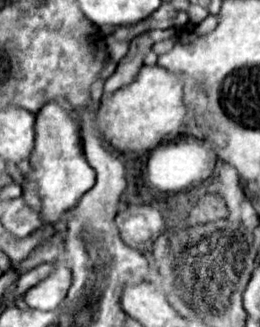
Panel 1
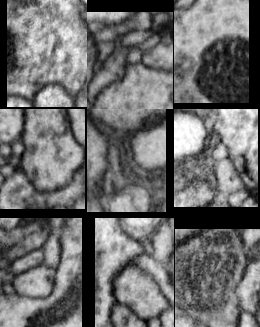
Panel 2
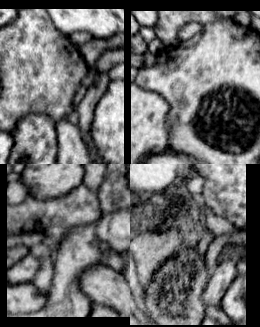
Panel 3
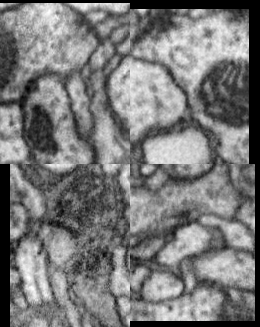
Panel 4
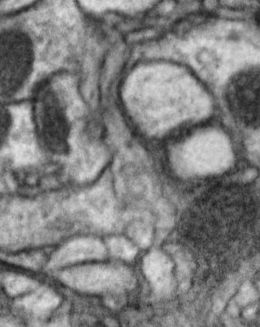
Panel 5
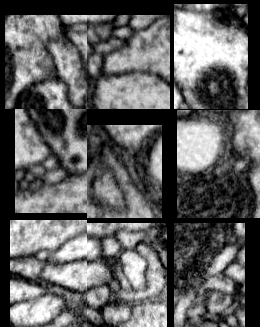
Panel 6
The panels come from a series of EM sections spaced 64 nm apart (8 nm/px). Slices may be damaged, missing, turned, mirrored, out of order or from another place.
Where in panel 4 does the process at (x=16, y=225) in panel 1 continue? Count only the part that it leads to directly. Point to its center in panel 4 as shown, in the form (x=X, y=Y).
(x=155, y=182)

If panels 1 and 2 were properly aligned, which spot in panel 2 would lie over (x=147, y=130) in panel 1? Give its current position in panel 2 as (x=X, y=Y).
(x=127, y=111)

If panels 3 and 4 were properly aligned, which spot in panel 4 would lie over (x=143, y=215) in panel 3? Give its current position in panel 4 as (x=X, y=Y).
(x=51, y=195)

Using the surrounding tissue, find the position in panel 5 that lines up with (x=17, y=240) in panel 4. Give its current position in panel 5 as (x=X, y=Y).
(x=145, y=249)

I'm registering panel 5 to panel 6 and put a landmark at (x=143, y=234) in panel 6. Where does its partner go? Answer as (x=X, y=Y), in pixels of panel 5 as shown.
(x=168, y=234)

